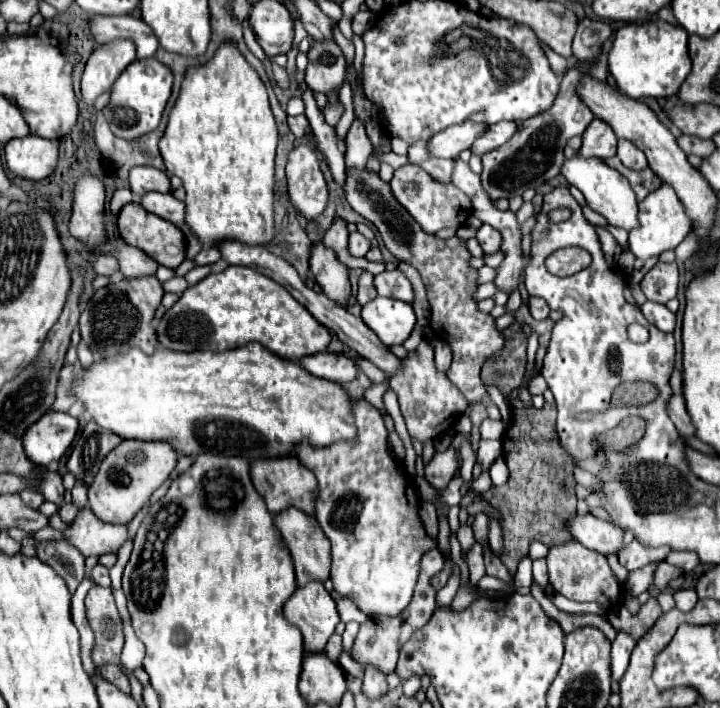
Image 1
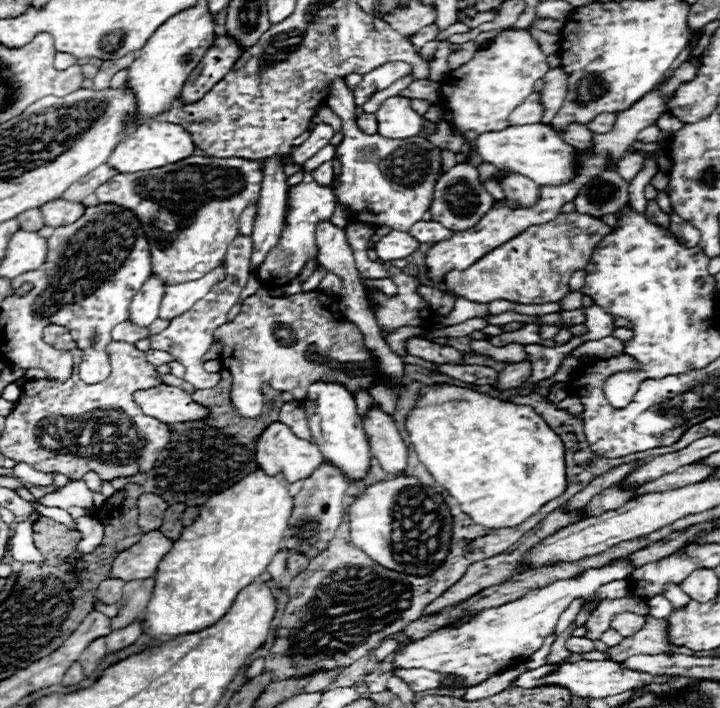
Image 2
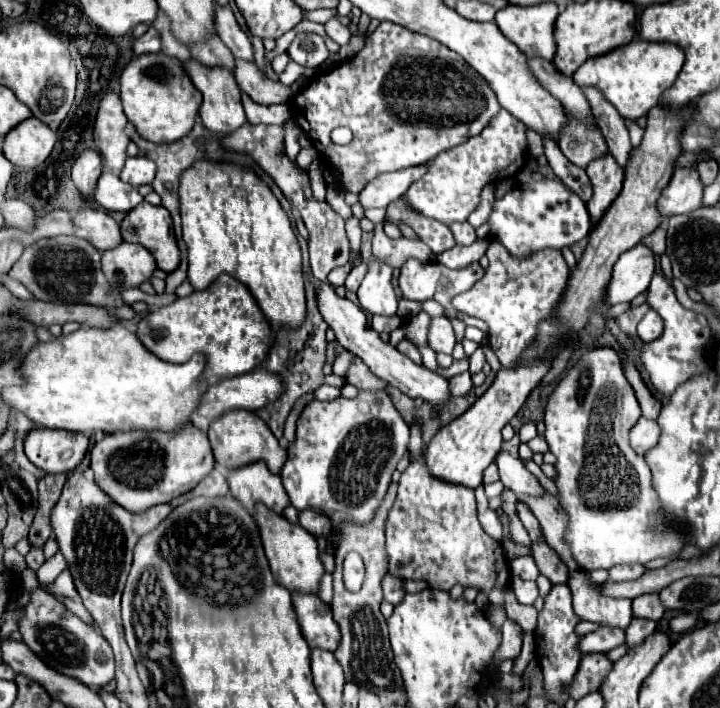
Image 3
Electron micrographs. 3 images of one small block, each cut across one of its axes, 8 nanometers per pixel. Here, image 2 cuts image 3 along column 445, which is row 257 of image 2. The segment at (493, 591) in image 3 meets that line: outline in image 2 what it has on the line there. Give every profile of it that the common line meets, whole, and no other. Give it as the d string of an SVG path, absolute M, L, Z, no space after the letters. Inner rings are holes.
M580 212L558 214L550 224L540 224L538 228L528 228L522 236L508 240L502 248L494 248L474 262L472 268L452 270L444 276L444 284L456 296L464 296L474 302L510 300L518 304L546 304L558 302L570 292L568 282L576 270L584 270L596 244L610 234L612 228L592 216L582 216Z

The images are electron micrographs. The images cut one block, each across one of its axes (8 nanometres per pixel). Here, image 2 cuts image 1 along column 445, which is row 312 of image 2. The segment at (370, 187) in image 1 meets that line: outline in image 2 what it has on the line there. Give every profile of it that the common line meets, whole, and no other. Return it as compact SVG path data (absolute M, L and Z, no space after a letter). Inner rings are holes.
M258 288L256 294L244 300L240 314L232 322L216 328L214 342L222 344L220 364L232 374L232 404L242 418L254 418L262 412L262 382L270 382L274 390L292 392L294 400L304 400L308 386L318 380L340 382L350 392L356 392L358 388L368 390L374 382L374 360L370 360L362 332L352 322L338 316L338 298L324 292L300 292L272 298L266 288Z

